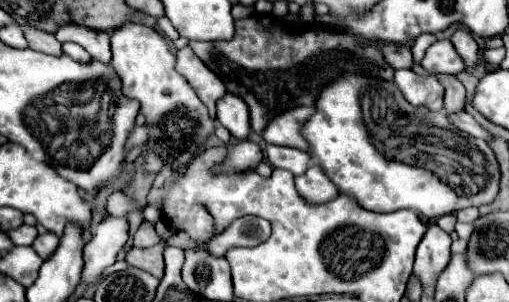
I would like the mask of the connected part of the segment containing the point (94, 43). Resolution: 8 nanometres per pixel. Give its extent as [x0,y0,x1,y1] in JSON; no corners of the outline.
[58,25,110,65]

